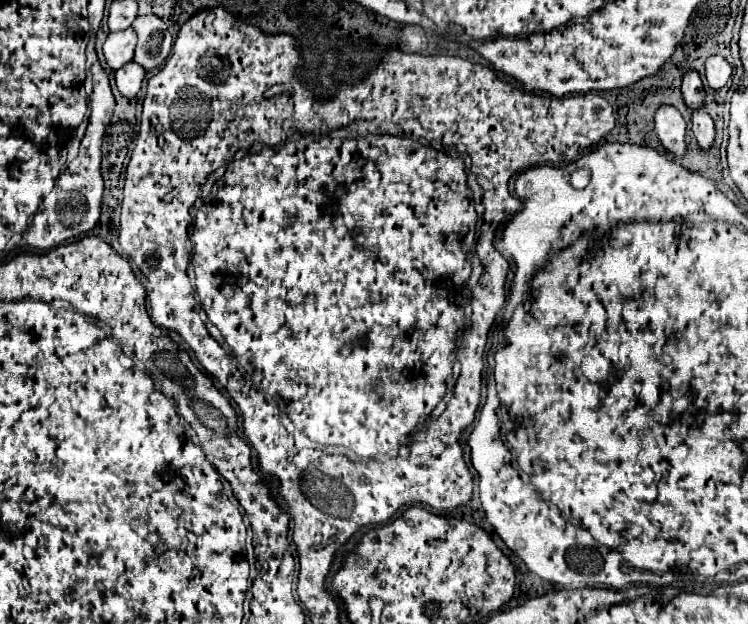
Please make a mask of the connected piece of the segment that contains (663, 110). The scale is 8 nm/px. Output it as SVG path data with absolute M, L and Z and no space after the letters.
M661 106L655 114L655 134L661 146L673 152L677 158L687 154L685 120L673 106Z

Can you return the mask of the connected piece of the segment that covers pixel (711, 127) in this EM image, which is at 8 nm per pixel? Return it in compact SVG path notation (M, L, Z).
M705 108L699 112L693 112L691 116L693 116L691 118L693 120L693 134L695 134L699 146L703 150L711 150L713 142L715 142L715 124L713 124L711 116L705 112Z

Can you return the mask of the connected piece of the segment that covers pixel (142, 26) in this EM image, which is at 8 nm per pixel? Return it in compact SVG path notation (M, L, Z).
M157 14L137 16L133 22L133 30L139 36L135 62L139 62L145 70L161 66L173 48L173 36L169 34L163 18L159 18Z

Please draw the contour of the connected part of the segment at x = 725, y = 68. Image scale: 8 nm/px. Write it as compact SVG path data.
M709 56L705 62L705 76L711 88L723 88L731 78L731 66L723 56Z

